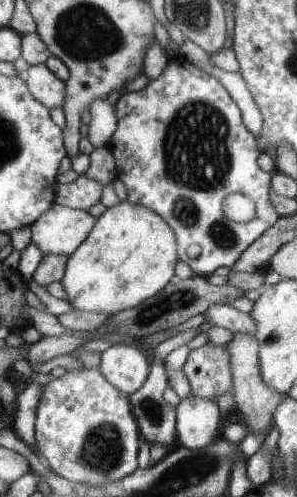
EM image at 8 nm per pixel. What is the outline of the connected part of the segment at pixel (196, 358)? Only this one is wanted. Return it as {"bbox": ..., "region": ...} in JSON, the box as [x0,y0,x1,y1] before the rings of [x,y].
{"bbox":[185,344,232,403],"region":[[[203,344],[192,348],[185,365],[194,396],[216,403],[217,397],[226,391],[232,393],[230,353],[222,346]]]}

